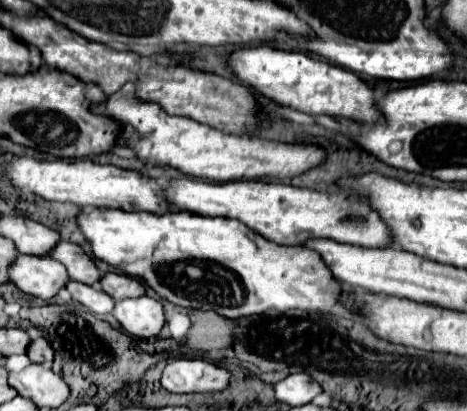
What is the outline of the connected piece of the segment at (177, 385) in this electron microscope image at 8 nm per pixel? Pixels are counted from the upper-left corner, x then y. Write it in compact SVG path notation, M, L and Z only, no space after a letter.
M174 359L162 371L160 383L170 393L222 391L230 373L206 359Z

